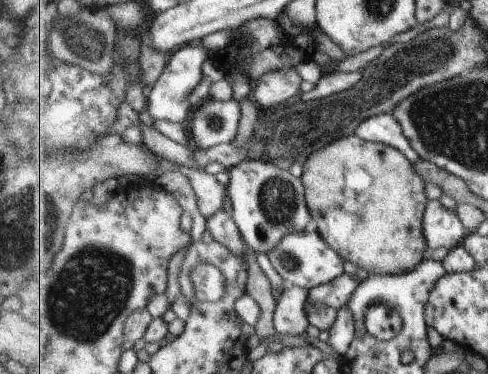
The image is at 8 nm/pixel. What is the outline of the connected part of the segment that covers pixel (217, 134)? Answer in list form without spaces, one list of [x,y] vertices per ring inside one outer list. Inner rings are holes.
[[[207,97],[195,108],[187,125],[197,150],[213,152],[218,144],[230,143],[237,136],[241,122],[237,99],[219,101]]]

